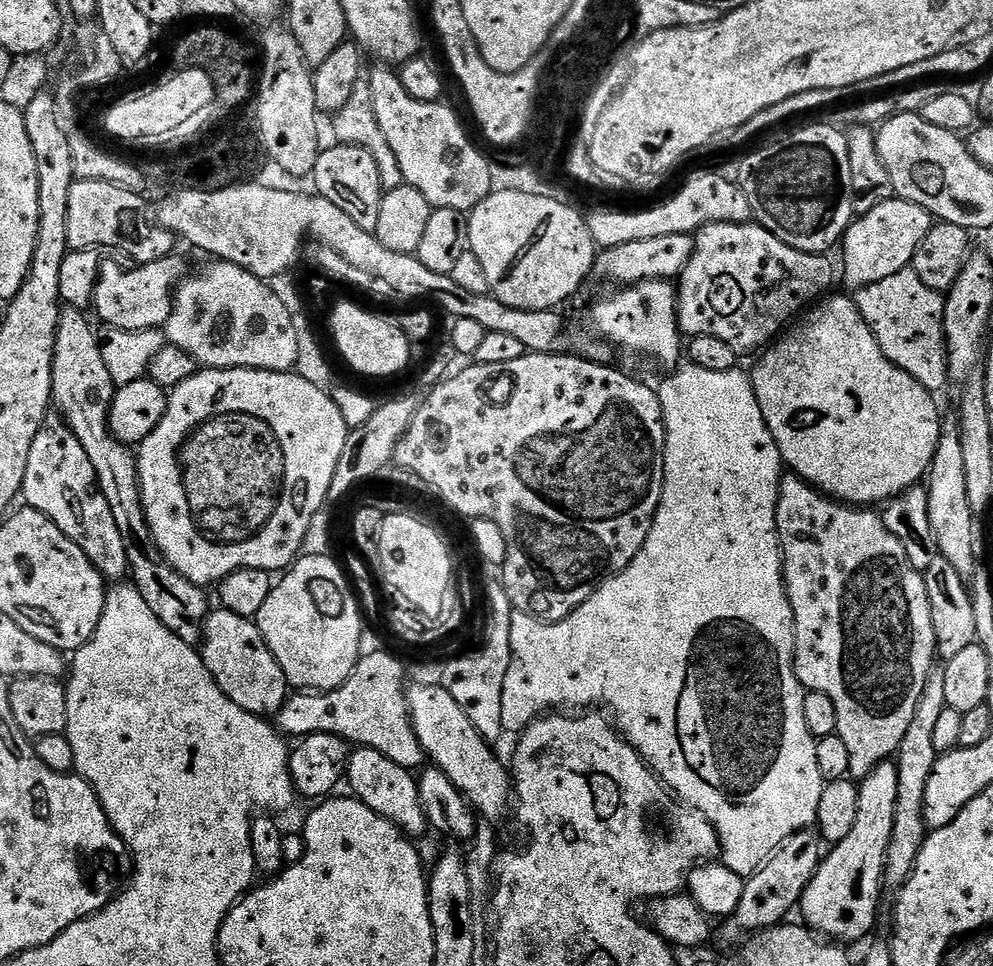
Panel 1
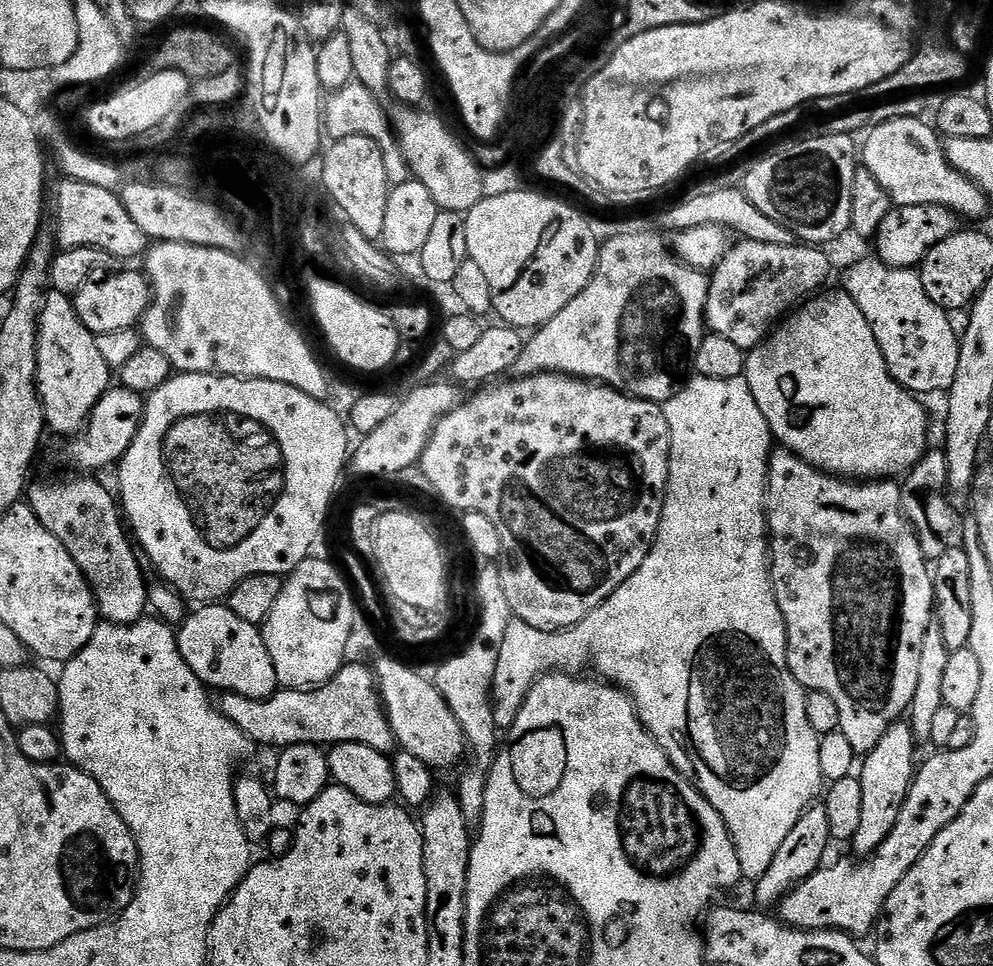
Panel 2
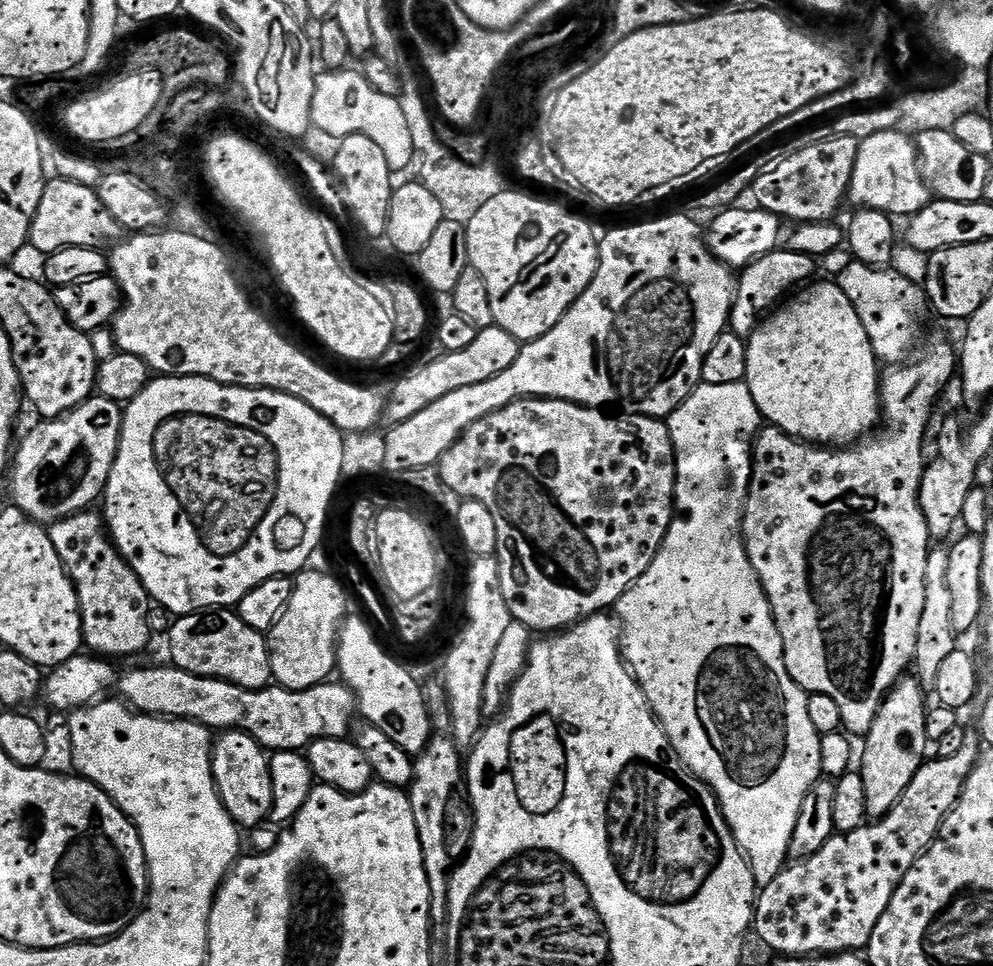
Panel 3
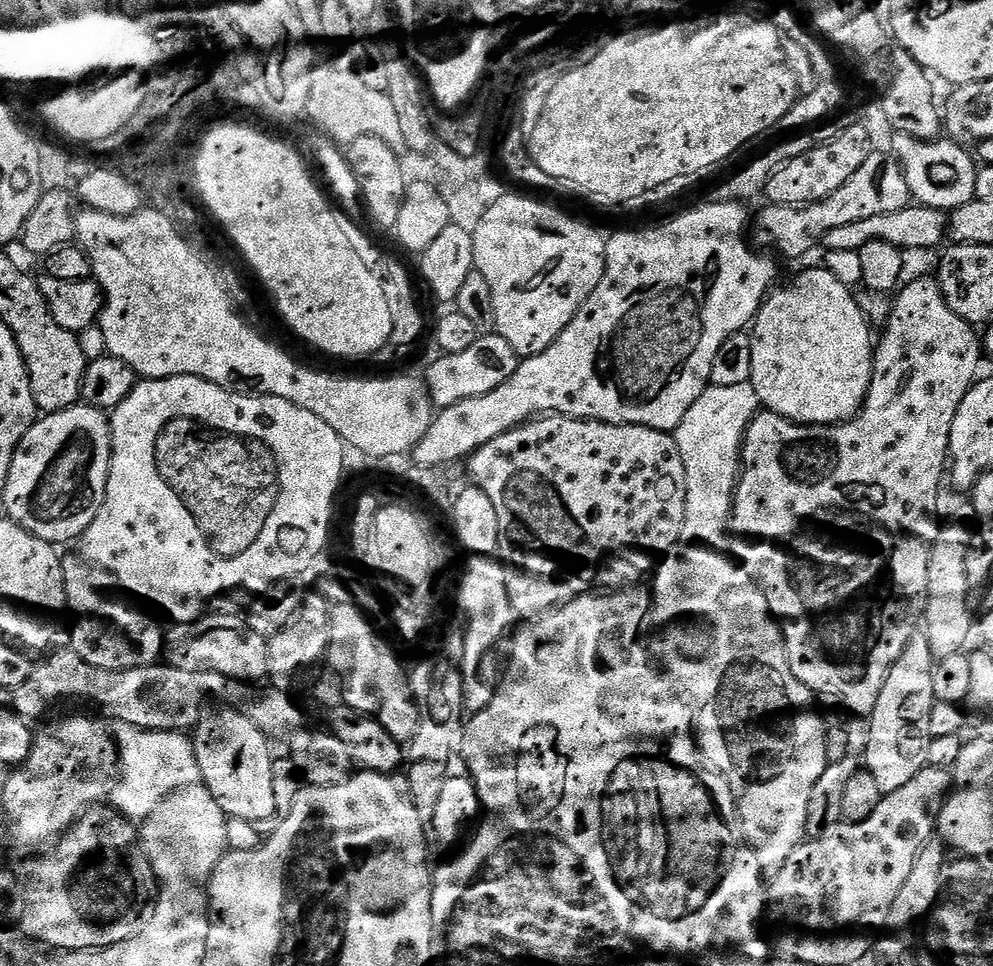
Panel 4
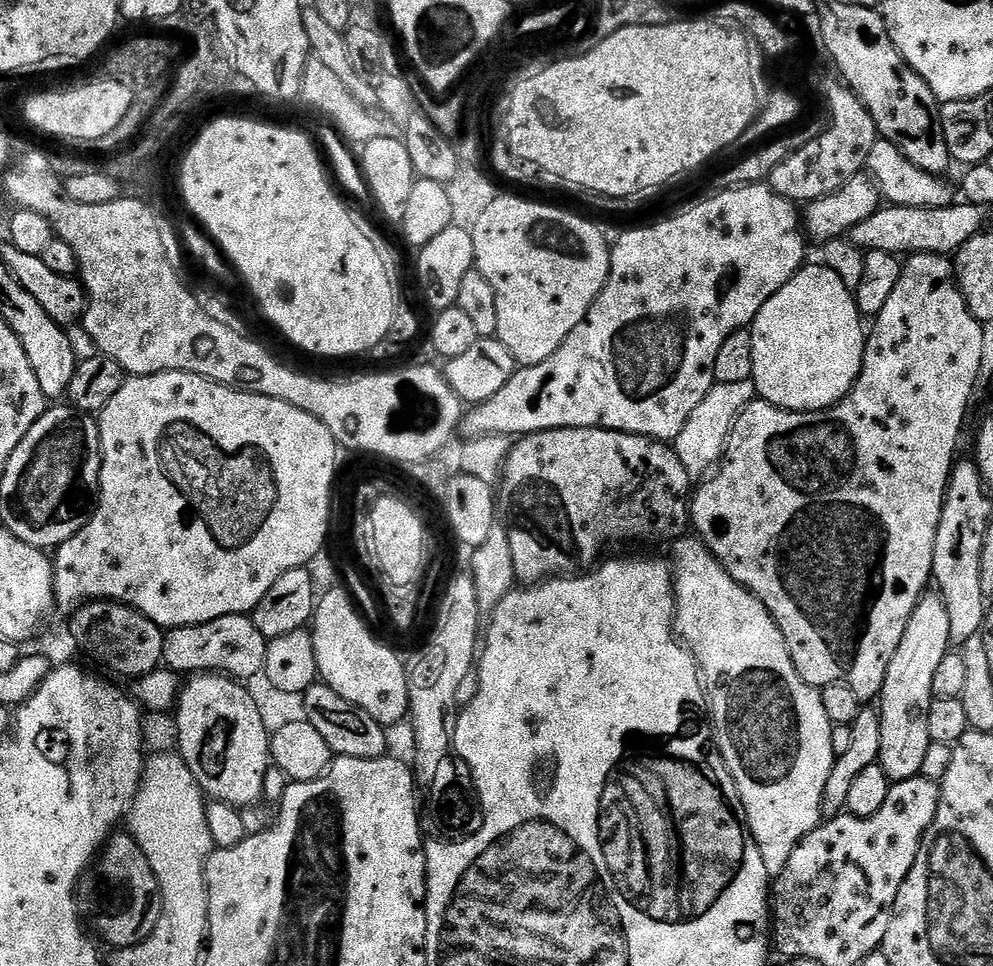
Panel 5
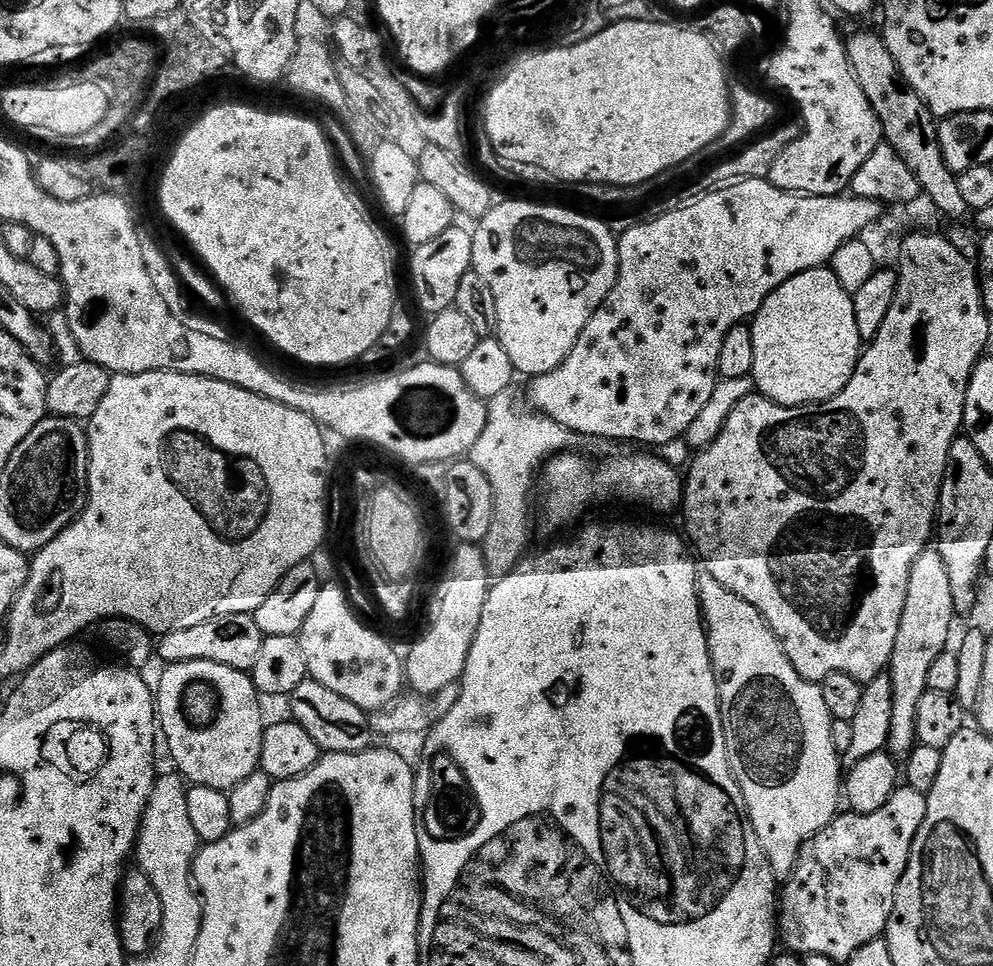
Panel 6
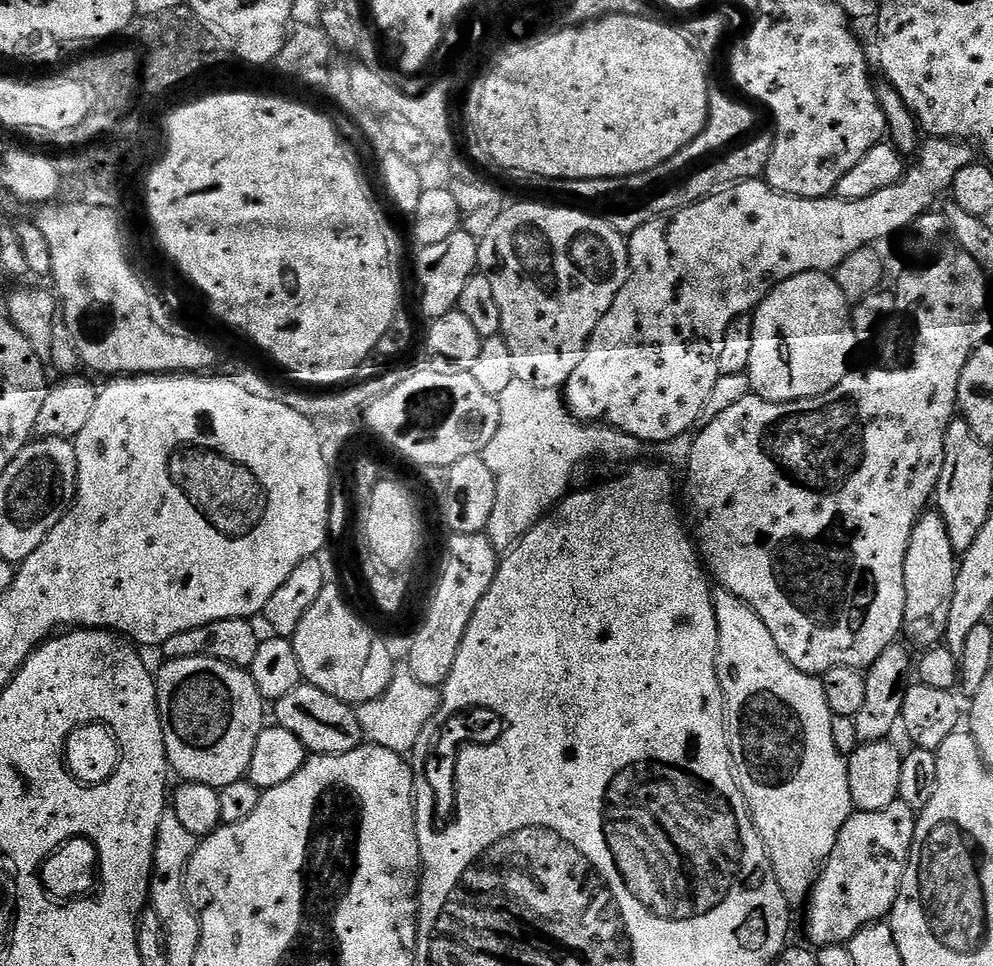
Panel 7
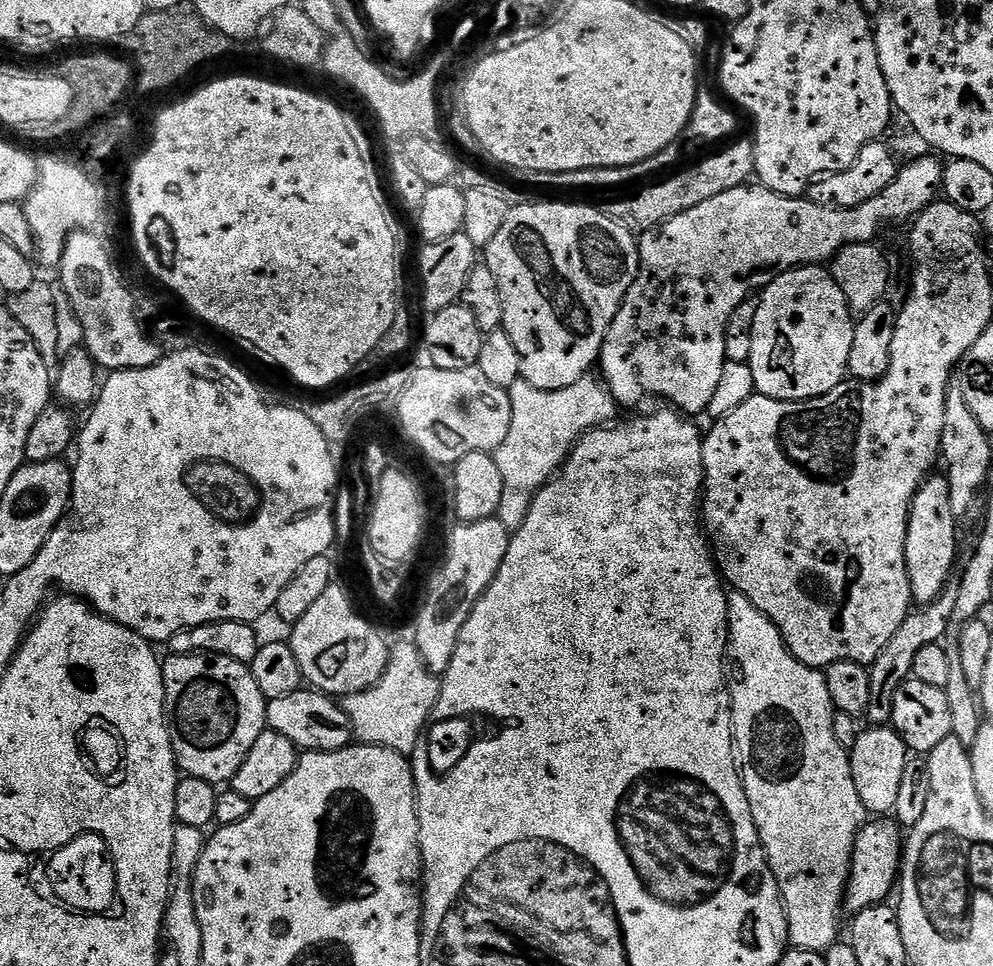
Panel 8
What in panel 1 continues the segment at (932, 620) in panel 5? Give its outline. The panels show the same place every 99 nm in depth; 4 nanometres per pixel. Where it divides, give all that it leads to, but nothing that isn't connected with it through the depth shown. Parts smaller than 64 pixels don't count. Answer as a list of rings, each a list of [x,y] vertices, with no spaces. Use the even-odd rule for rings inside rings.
[[[885,762],[879,764],[865,780],[859,781],[860,793],[858,794],[858,819],[854,821],[854,826],[850,829],[850,834],[846,834],[846,838],[842,838],[842,842],[831,845],[832,852],[823,857],[818,866],[818,870],[814,874],[814,878],[810,882],[810,886],[806,886],[806,890],[802,894],[798,905],[799,915],[804,915],[803,923],[807,925],[813,933],[819,934],[821,937],[827,938],[832,942],[844,942],[840,940],[860,940],[872,927],[876,924],[876,915],[880,912],[880,888],[885,887],[884,883],[884,863],[886,862],[886,854],[890,846],[890,834],[894,834],[894,812],[898,810],[898,770],[895,763]]]

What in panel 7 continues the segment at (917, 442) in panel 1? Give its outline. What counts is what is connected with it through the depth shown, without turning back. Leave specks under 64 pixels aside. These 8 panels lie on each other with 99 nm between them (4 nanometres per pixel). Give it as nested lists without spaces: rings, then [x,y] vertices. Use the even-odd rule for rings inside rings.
[[[807,272],[806,274],[798,274],[794,278],[786,278],[786,282],[782,282],[773,292],[765,298],[752,316],[752,325],[754,326],[754,347],[750,354],[750,366],[746,373],[751,391],[755,395],[760,396],[764,400],[770,402],[790,402],[791,400],[809,400],[815,396],[826,394],[830,390],[834,390],[834,386],[838,386],[838,382],[842,382],[842,378],[848,375],[852,360],[852,351],[857,351],[858,345],[854,338],[854,330],[852,329],[852,308],[850,302],[846,298],[846,294],[842,294],[842,290],[838,290],[838,282],[827,272]]]

